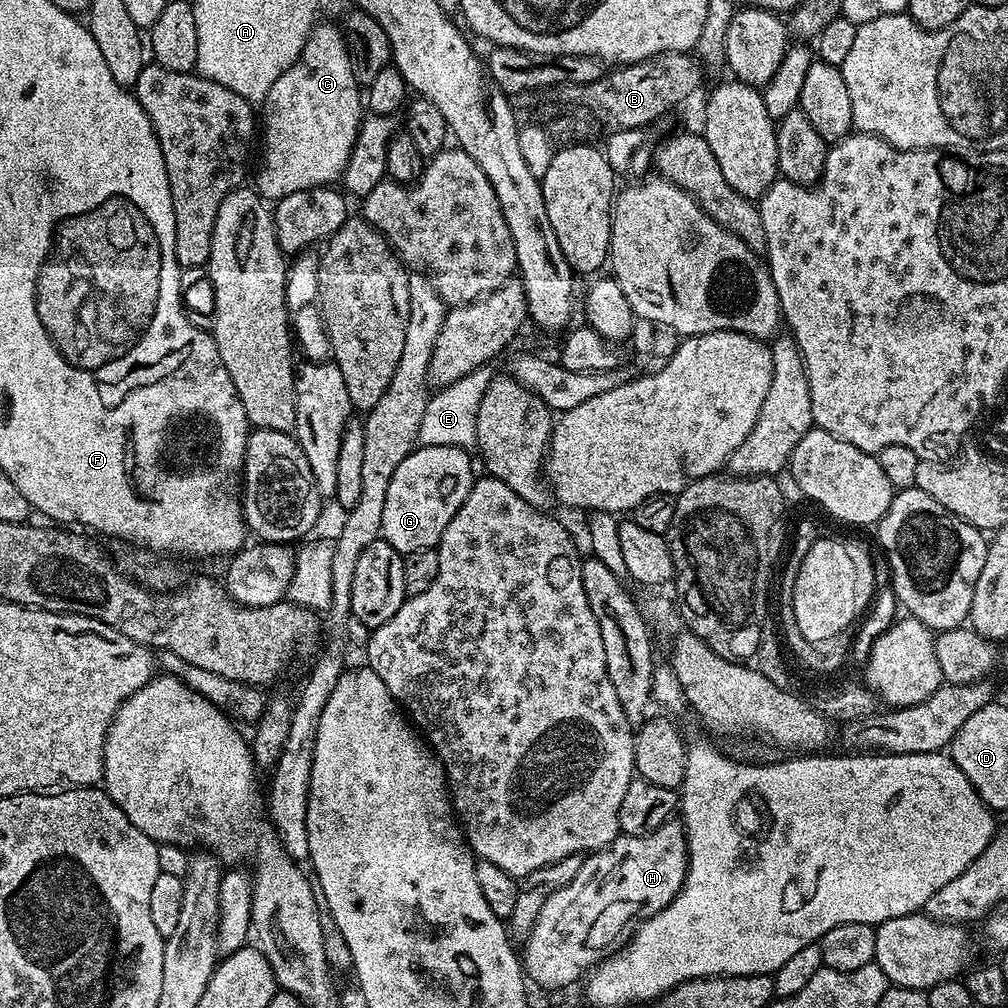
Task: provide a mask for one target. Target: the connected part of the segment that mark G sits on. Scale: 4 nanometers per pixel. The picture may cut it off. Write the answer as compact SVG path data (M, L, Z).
M426 445L413 448L409 456L402 458L386 489L380 531L382 539L394 546L396 552L403 554L439 545L450 518L458 514L474 483L472 460L468 456L463 448Z

